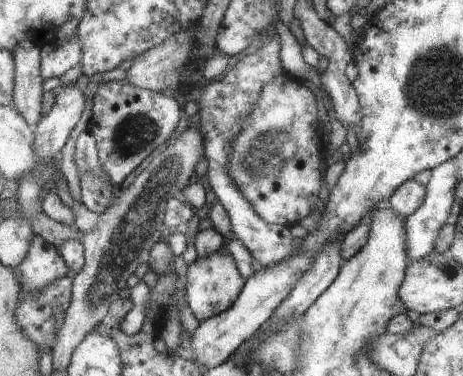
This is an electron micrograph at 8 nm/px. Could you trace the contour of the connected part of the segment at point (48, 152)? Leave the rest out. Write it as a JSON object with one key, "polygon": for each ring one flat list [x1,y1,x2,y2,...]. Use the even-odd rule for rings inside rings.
{"polygon":[[62,84,54,91,56,102,44,121,36,128,34,149,42,161,52,161,72,137,72,131,86,111,86,95,79,87]]}

